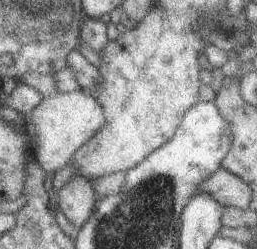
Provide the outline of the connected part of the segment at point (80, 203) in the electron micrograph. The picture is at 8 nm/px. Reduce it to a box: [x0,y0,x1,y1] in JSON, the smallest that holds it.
[59,175,100,229]

